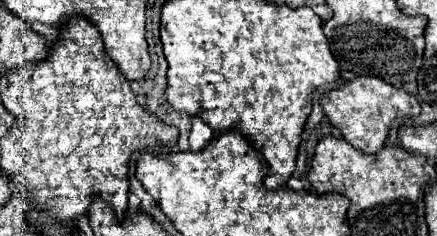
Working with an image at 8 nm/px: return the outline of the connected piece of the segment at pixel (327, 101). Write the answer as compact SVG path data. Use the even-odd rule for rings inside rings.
M357 76L353 80L347 80L321 96L319 102L329 122L341 130L343 138L365 154L377 154L385 146L389 126L395 118L415 118L421 112L415 96L375 76Z

